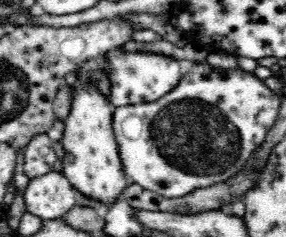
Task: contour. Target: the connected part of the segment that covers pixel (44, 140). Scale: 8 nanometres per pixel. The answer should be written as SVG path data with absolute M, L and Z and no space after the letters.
M47 133L35 134L24 148L22 174L29 180L52 172L52 164L56 162L56 154L52 149L52 139Z

